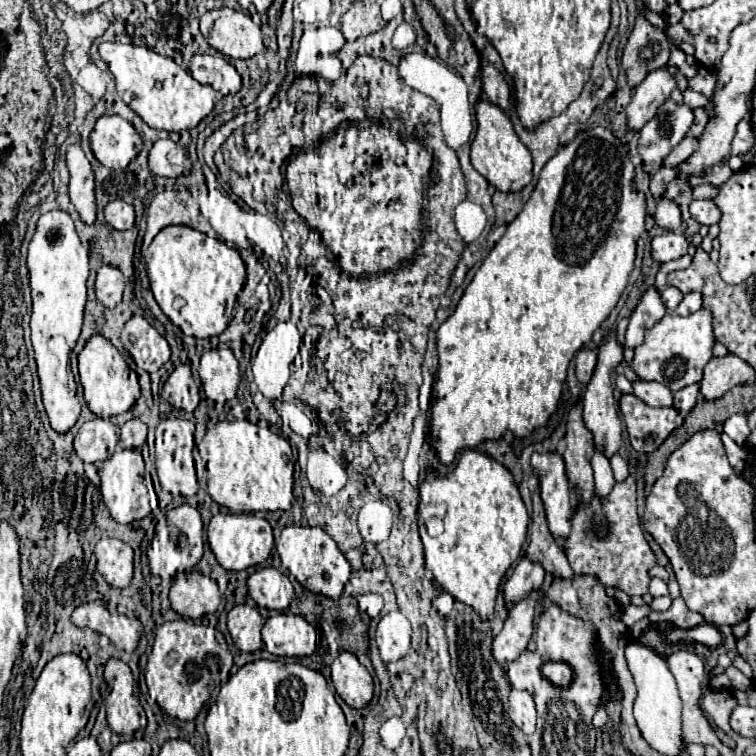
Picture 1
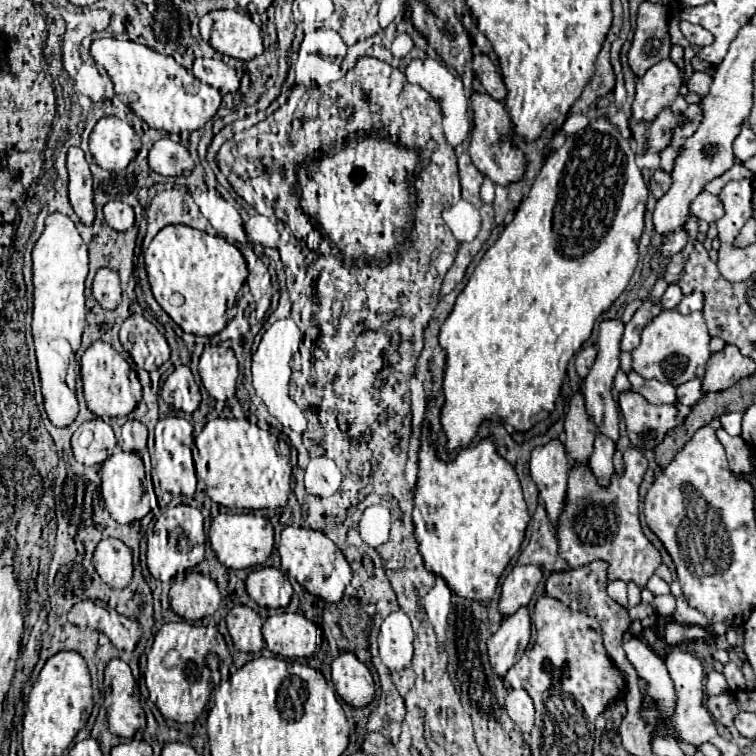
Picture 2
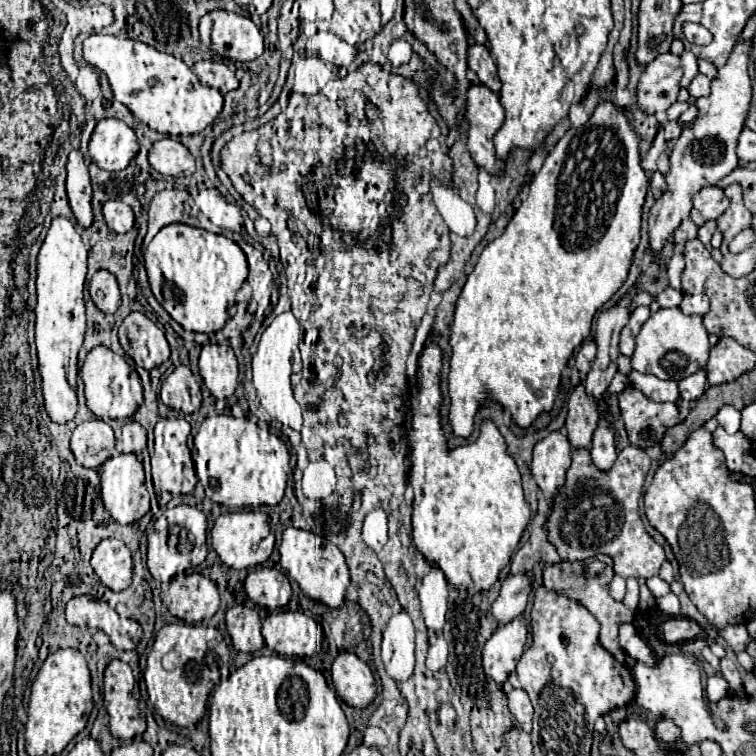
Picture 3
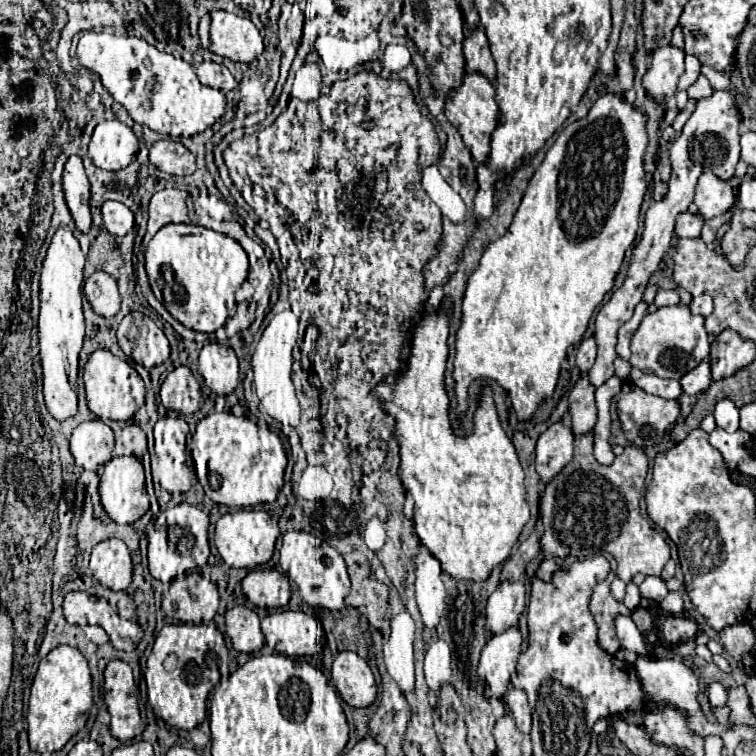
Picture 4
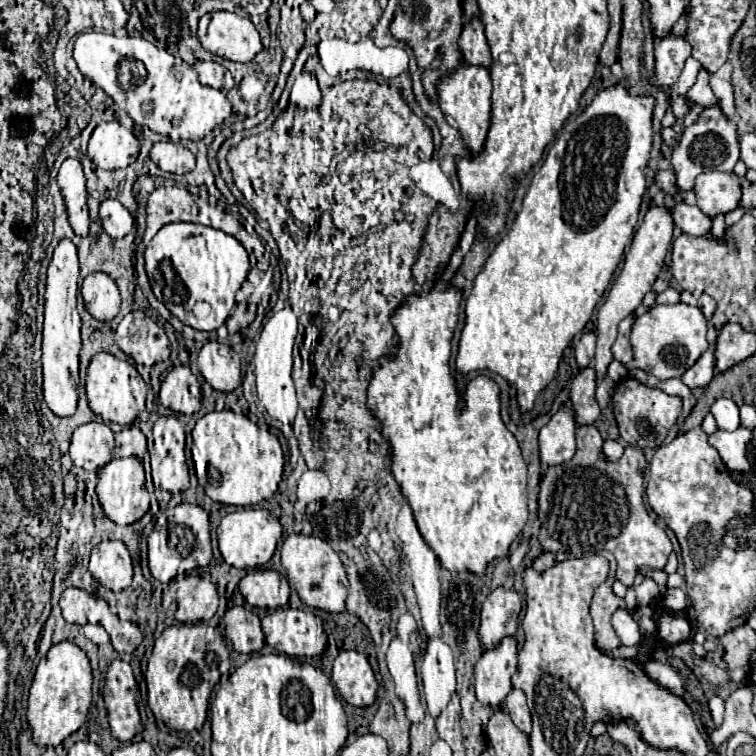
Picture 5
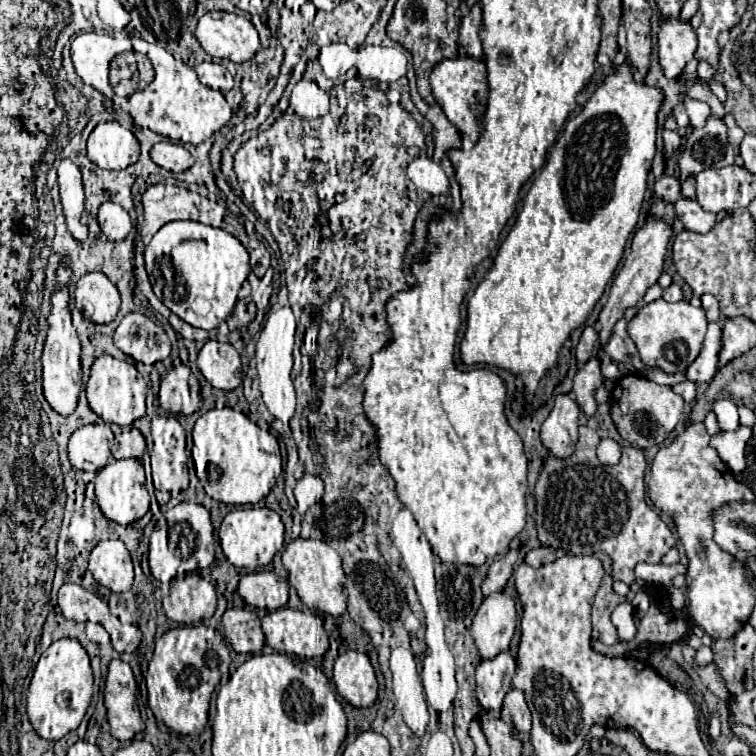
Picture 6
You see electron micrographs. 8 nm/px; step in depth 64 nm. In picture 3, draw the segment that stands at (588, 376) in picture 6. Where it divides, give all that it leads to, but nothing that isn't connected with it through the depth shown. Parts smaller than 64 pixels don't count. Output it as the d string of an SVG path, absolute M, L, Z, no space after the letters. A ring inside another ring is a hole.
M578 384L568 400L566 432L572 448L592 448L592 434L598 426L598 412L592 398L586 396L584 386Z

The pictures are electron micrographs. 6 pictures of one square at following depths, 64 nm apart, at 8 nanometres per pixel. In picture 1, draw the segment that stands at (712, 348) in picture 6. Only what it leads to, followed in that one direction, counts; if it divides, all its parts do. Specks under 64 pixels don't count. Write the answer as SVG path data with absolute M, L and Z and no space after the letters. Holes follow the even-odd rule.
M692 384L688 388L682 388L680 392L674 392L674 408L680 412L680 414L688 414L698 402L698 386Z

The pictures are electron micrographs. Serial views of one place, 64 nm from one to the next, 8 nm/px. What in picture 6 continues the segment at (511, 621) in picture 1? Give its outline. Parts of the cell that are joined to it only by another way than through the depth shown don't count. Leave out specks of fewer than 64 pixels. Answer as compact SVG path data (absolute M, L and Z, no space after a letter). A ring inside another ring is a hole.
M502 650L498 656L476 666L476 696L486 710L498 712L502 708L504 696L512 690L514 670L516 660L510 650Z

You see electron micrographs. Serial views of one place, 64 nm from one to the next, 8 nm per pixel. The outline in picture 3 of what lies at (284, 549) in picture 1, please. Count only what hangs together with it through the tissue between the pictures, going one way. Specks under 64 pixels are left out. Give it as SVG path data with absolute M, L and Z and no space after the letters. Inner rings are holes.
M286 528L280 544L280 566L286 576L294 578L300 590L318 602L324 602L330 608L338 608L344 602L344 594L350 584L350 570L346 566L344 554L328 542L324 536L318 536L308 530Z

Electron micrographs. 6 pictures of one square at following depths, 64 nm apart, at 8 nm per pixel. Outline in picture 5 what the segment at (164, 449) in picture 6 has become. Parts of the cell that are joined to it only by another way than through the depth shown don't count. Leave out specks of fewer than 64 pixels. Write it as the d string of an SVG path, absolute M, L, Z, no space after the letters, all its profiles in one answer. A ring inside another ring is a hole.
M174 415L161 416L155 422L152 434L154 447L150 459L155 488L159 487L171 494L182 493L190 487L183 423Z

